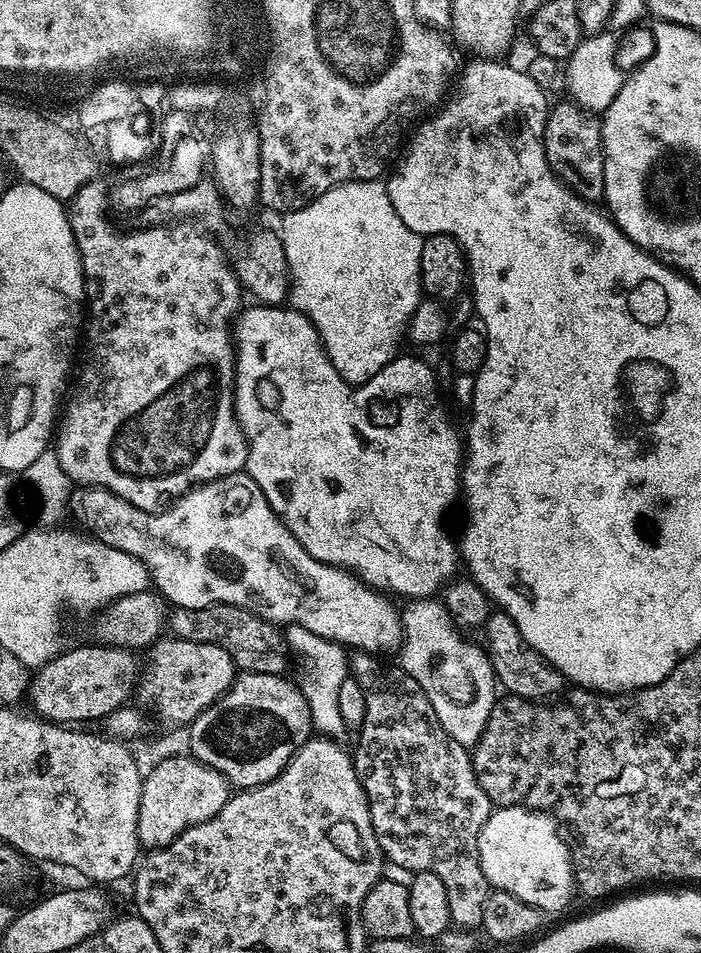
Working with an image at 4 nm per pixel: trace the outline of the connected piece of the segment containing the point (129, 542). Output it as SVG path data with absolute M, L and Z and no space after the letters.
M247 471L231 472L230 475L220 476L218 479L209 482L209 484L201 484L194 487L168 507L150 513L138 506L134 506L130 502L126 502L118 494L114 494L105 488L93 488L91 486L77 487L70 497L71 515L76 515L77 522L85 528L81 529L89 537L100 540L106 546L114 546L118 550L138 558L138 562L142 562L148 568L148 574L155 591L163 596L169 605L177 608L205 608L211 604L233 604L239 608L250 610L255 616L260 616L263 620L268 620L277 626L287 626L290 624L306 626L306 630L310 630L310 634L318 634L322 638L332 640L335 644L341 645L348 650L359 650L373 654L384 654L380 652L395 653L400 645L404 643L404 628L400 624L400 612L398 608L395 608L387 600L389 597L383 591L364 583L356 575L355 571L339 568L335 564L324 564L320 560L314 559L304 549L302 542L298 542L298 538L294 538L294 534L290 534L290 530L286 525L276 517L276 511L270 506L266 494L262 494L258 482L254 482L254 478L250 478Z

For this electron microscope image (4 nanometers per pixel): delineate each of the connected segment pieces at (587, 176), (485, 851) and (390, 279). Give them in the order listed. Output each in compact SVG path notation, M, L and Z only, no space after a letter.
M573 102L551 105L544 127L546 162L552 172L571 192L589 202L604 199L604 143L601 121L593 113Z
M523 806L497 807L478 838L478 858L489 885L497 892L530 902L541 913L562 911L571 902L572 892L574 896L574 877L570 844L559 831L557 821L547 812L534 812Z
M383 179L351 180L345 184L334 186L330 190L326 190L326 194L311 200L306 206L302 206L293 212L283 213L281 220L284 221L281 222L280 228L278 227L278 235L284 247L290 281L287 303L296 311L301 312L316 327L326 354L330 358L334 370L338 370L340 377L353 386L365 384L367 380L374 378L374 374L378 374L384 369L391 360L395 360L397 356L401 355L400 343L405 343L408 323L412 321L414 310L419 306L422 299L420 259L422 258L424 236L410 230L410 226L406 226L406 222L402 222L402 218L398 218L398 210L394 210L394 202L390 202L388 185Z

